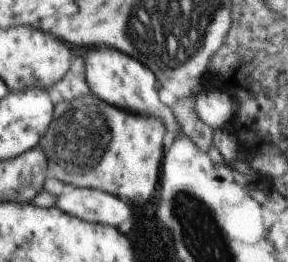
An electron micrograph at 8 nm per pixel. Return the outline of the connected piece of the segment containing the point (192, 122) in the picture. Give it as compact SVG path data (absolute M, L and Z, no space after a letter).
M184 97L174 100L170 105L175 121L181 127L181 131L200 149L208 152L212 145L214 130L201 121L195 113L196 98Z

